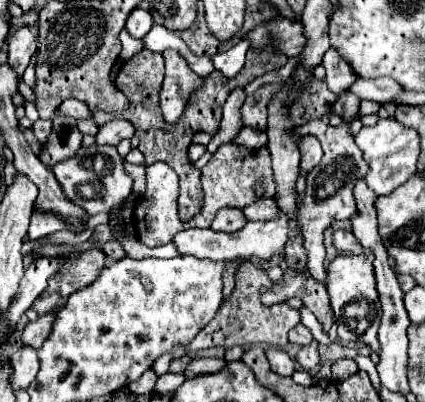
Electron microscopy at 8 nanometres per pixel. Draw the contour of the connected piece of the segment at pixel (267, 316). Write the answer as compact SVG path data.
M250 261L246 265L240 265L236 273L236 285L228 299L222 301L218 315L192 339L188 345L190 351L200 351L208 347L224 347L230 349L234 345L250 345L250 343L264 343L270 347L286 347L288 345L288 331L300 323L300 313L292 309L286 301L266 307L260 303L260 291L270 287L270 279L266 273L258 271Z

